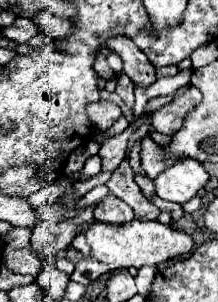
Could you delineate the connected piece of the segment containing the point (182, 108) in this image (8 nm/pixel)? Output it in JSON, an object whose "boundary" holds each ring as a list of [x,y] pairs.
{"boundary":[[[190,86],[184,94],[178,94],[170,104],[152,112],[152,128],[168,136],[172,132],[178,132],[184,124],[184,116],[200,102],[200,96],[202,94],[194,86]]]}

